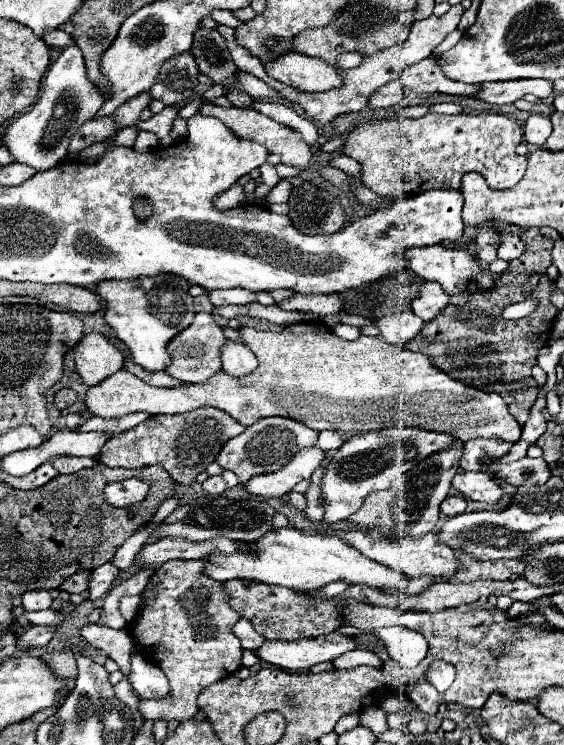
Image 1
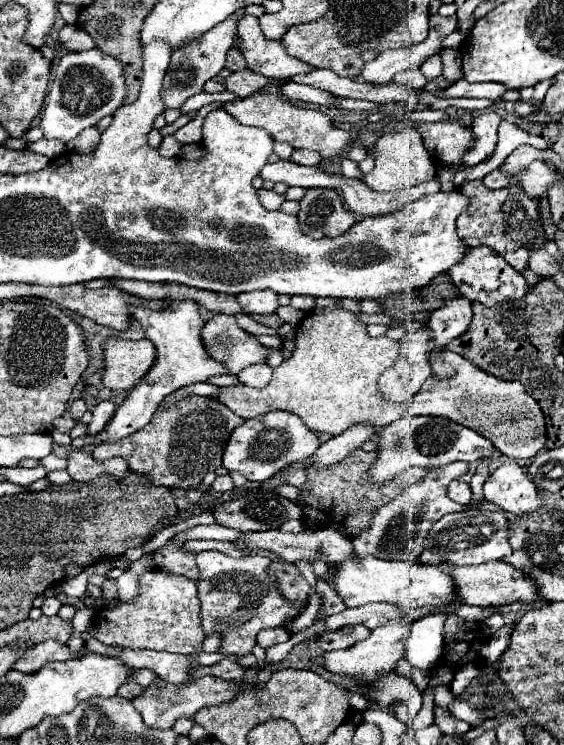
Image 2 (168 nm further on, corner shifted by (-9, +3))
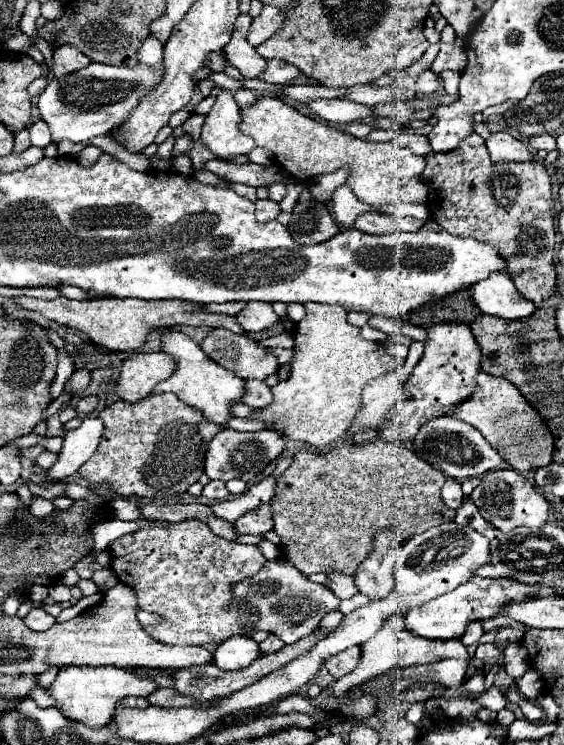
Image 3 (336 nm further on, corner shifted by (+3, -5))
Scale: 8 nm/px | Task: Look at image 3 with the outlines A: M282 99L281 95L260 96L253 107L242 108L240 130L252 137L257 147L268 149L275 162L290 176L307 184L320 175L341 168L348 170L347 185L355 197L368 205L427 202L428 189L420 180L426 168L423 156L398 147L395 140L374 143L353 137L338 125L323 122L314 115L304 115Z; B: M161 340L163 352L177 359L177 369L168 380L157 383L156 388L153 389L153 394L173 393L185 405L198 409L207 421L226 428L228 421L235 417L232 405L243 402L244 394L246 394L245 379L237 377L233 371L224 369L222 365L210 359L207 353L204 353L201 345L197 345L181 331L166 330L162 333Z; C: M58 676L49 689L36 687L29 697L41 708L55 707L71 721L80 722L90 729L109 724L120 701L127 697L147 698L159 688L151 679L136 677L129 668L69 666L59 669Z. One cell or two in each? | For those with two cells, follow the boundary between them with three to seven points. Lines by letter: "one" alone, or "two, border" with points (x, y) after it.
A: one
B: one
C: one

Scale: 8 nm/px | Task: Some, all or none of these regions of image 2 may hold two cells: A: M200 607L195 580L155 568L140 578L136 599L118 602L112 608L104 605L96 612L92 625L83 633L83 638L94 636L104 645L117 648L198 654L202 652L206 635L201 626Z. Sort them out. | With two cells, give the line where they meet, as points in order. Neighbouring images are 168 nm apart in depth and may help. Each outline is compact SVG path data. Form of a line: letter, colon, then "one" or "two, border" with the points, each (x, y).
A: one

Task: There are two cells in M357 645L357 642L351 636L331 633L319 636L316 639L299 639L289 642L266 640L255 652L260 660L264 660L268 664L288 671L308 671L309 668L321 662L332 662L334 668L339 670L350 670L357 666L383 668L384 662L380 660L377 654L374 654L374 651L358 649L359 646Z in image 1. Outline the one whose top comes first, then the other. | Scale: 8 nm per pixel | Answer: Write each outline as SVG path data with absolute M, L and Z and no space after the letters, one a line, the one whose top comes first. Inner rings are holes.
M331 633L316 639L295 641L266 640L256 656L275 667L288 671L308 671L315 664L334 662L339 656L359 648L351 636Z
M357 649L339 656L339 659L335 659L332 664L335 669L339 670L350 670L357 666L370 666L371 668L381 669L384 662L380 660L377 654L374 654L374 651Z

